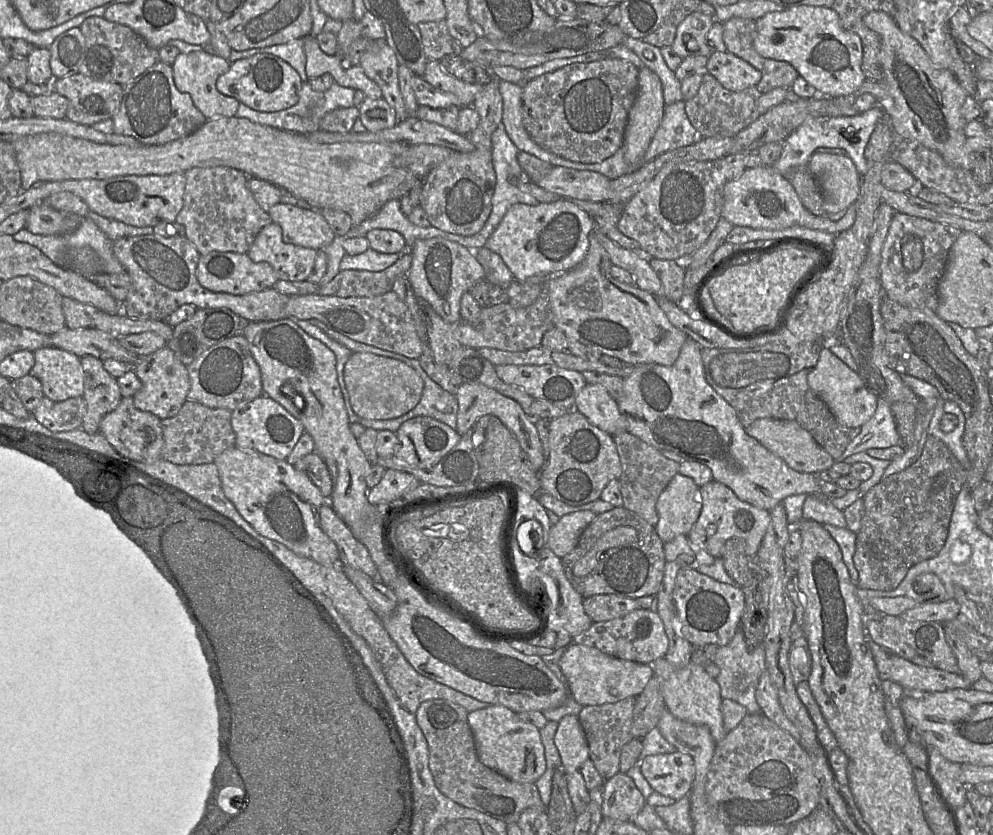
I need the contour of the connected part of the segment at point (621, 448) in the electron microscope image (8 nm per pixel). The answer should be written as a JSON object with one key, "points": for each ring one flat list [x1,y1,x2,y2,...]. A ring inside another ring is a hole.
{"points":[[629,432,617,433,613,439,621,462,621,476,618,481,623,506,656,527,658,523,657,500,673,477,679,473,679,463,666,458,661,451]]}

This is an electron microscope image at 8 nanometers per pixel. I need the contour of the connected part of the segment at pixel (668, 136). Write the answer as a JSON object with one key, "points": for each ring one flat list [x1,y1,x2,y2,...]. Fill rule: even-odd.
{"points":[[685,101,667,105,660,126,644,155,644,162,647,163,667,151,689,146,700,138,687,117]]}

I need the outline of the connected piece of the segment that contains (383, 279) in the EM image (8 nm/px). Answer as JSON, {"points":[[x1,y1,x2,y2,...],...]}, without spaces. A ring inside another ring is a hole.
{"points":[[411,248,399,253,402,256,393,265,379,272,340,271,328,284,318,288,318,294,341,298,375,297,391,291,395,280,407,275,412,264]]}

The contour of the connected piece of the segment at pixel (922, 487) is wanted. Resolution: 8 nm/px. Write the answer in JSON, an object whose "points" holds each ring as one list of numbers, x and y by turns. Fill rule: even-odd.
{"points":[[927,435,919,459,905,470,882,478,863,497,864,514,856,533,854,566,858,571,860,591,894,590,909,569,919,562,935,557,943,548,957,495,965,486,967,471,949,448,939,439]]}

